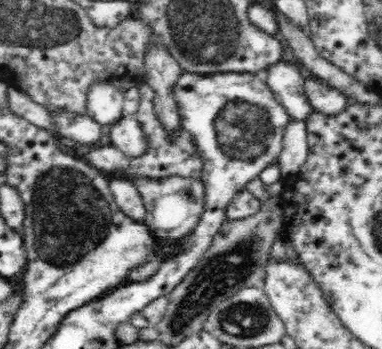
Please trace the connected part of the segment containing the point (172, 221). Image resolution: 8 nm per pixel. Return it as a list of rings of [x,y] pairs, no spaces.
[[[128,171],[128,180],[138,189],[140,198],[144,204],[145,224],[158,241],[158,245],[167,245],[167,241],[179,241],[185,238],[197,225],[199,218],[205,213],[205,188],[200,179],[188,179],[186,176],[165,176],[159,179],[151,179],[145,176],[134,176]]]

